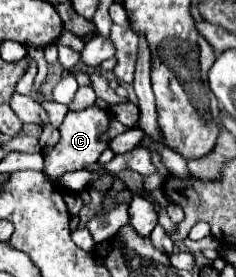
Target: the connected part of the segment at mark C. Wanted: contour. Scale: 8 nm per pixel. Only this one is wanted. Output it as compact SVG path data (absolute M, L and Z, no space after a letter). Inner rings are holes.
M92 105L88 109L82 111L68 111L62 125L60 125L60 141L44 155L44 177L48 183L54 185L54 189L66 189L62 185L62 175L70 173L70 171L82 171L88 169L88 165L96 163L98 157L102 155L104 149L108 149L108 141L104 141L102 137L106 135L110 125L110 113Z

